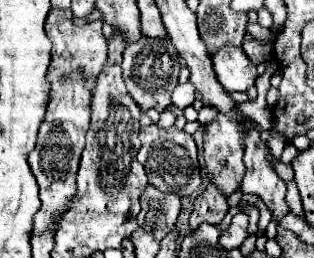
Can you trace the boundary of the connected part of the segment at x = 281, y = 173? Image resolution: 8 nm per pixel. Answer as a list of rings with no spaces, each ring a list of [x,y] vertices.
[[[268,155],[268,161],[270,161],[270,165],[274,167],[274,171],[278,173],[278,177],[280,177],[284,183],[290,183],[290,181],[294,179],[294,169],[292,169],[292,165],[286,165],[286,163],[282,163],[282,161],[276,161],[272,155]]]

